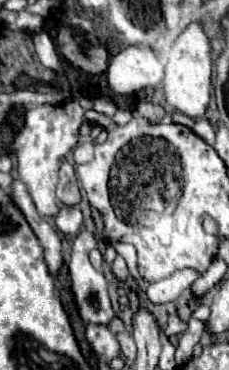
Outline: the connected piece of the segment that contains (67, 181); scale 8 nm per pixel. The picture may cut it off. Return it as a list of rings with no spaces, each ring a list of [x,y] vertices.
[[[63,163],[61,165],[56,194],[57,199],[63,205],[75,207],[75,205],[81,203],[81,187],[79,187],[79,181],[77,181],[77,175],[75,175],[73,165],[69,165],[69,163]]]

